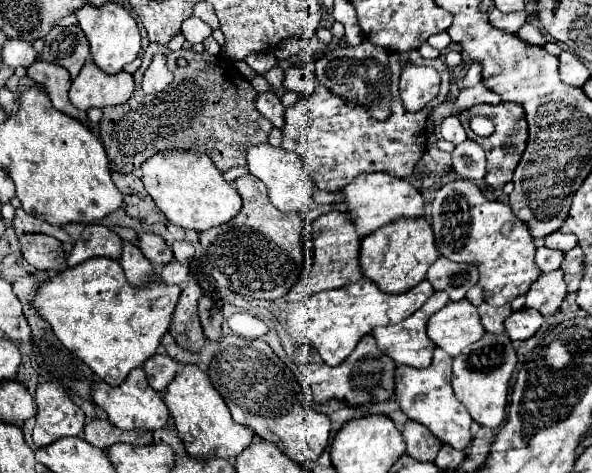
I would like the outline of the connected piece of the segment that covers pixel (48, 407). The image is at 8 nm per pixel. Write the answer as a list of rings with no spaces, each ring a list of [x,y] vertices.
[[[42,383],[36,389],[36,405],[38,405],[38,413],[36,413],[36,425],[34,425],[34,433],[32,439],[36,443],[36,447],[46,447],[50,443],[54,443],[60,437],[76,437],[82,433],[84,429],[84,411],[72,403],[72,399],[66,395],[66,391],[62,389],[60,383]]]

